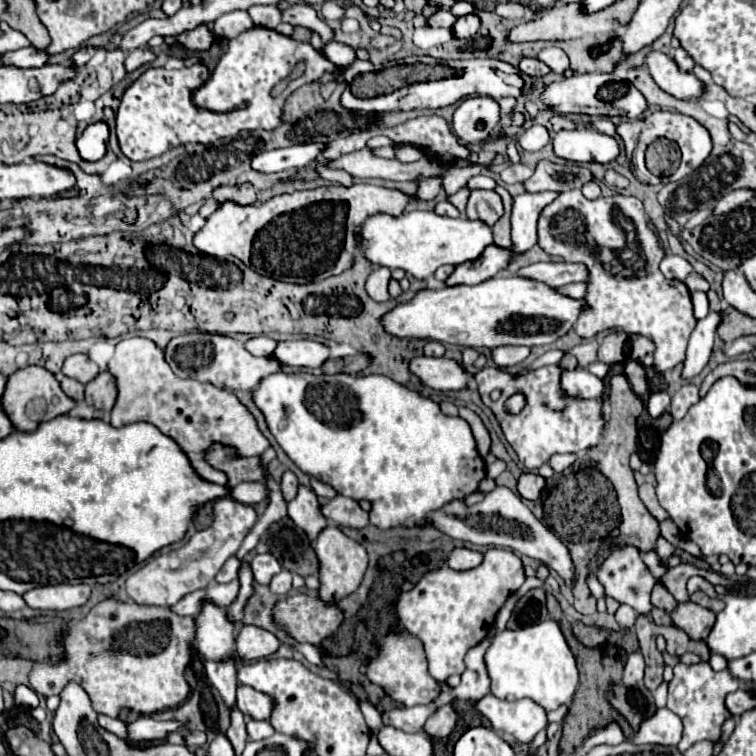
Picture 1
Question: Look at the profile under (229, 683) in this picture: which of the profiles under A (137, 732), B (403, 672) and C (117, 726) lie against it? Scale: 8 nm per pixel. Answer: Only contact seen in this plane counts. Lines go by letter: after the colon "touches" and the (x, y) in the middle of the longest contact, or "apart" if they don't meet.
A: apart
B: apart
C: apart

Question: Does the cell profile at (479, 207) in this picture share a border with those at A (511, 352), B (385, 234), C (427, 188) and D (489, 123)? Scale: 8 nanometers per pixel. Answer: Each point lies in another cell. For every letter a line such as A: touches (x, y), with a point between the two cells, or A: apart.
A: apart
B: touches (478, 218)
C: apart
D: apart

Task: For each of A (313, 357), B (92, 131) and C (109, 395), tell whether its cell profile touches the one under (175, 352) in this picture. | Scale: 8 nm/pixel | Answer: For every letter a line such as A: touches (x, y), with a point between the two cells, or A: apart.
A: touches (280, 361)
B: apart
C: apart

